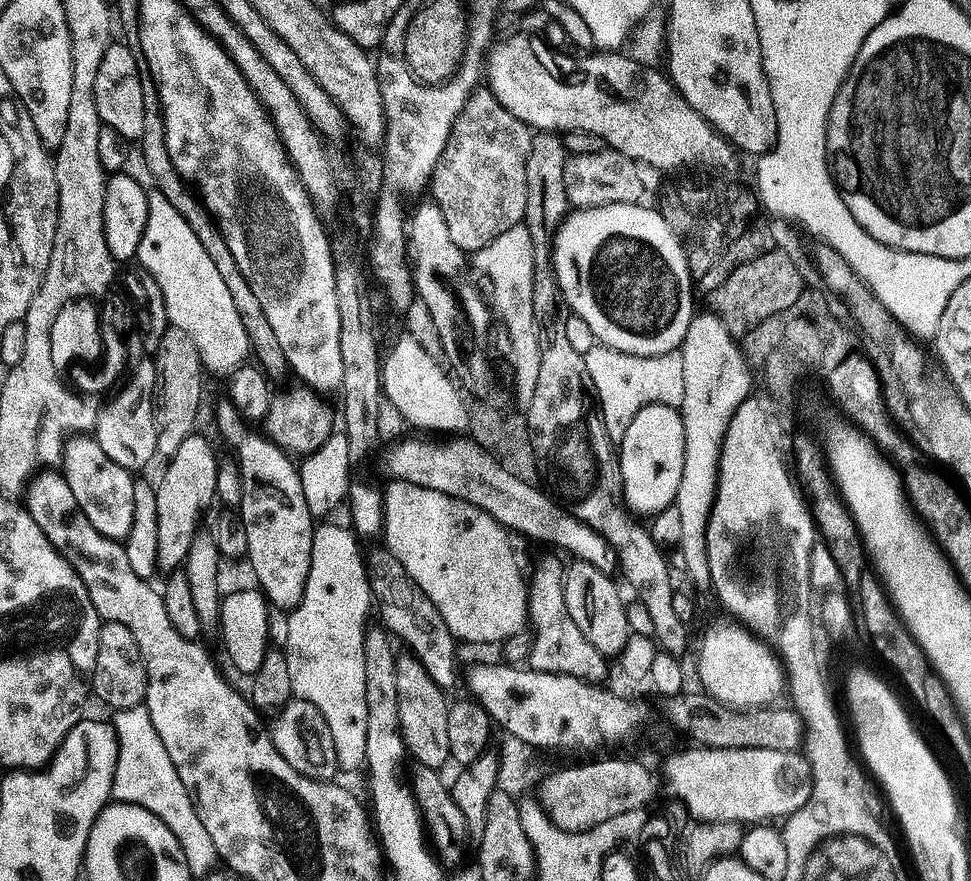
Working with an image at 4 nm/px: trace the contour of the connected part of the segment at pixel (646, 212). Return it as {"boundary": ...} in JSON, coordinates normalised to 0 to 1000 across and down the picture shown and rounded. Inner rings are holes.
{"boundary":[[[662,230],[633,232],[632,234],[620,234],[612,238],[593,238],[586,244],[577,262],[573,266],[573,275],[568,284],[568,299],[575,311],[577,321],[577,335],[580,344],[589,348],[589,354],[615,381],[617,389],[623,395],[630,395],[633,400],[649,402],[650,404],[684,404],[703,396],[704,385],[711,375],[713,360],[718,358],[719,350],[713,342],[713,327],[715,331],[715,314],[709,304],[709,294],[704,287],[704,280],[694,266],[694,261],[686,252],[683,240],[671,236],[663,236]]]}

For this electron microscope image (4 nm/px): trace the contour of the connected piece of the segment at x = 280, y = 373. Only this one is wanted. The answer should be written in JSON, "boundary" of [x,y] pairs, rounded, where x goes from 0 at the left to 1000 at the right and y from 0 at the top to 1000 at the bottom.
{"boundary":[[[152,102],[148,106],[148,119],[150,120],[150,148],[146,148],[146,157],[142,161],[142,168],[148,176],[148,186],[152,190],[152,195],[157,199],[160,217],[171,222],[179,238],[191,249],[192,257],[200,261],[201,269],[208,275],[209,283],[212,284],[221,305],[226,308],[229,320],[233,320],[233,329],[237,329],[237,338],[241,338],[241,348],[245,351],[246,359],[249,360],[249,371],[260,389],[260,404],[265,409],[267,417],[271,418],[276,430],[281,434],[292,431],[299,427],[297,407],[290,402],[290,393],[286,389],[286,384],[282,380],[282,375],[278,371],[278,365],[274,362],[274,355],[270,353],[270,343],[262,335],[262,329],[257,329],[257,320],[245,306],[245,297],[241,297],[241,288],[237,288],[237,279],[233,279],[233,270],[229,261],[223,257],[222,249],[214,242],[214,235],[200,217],[194,205],[186,202],[179,184],[175,179],[175,170],[171,166],[171,143],[169,142],[169,119],[165,117],[165,106],[161,102]]]}

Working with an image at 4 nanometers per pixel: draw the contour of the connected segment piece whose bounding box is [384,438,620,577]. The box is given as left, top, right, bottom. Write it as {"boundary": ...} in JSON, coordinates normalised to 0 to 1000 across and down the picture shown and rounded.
{"boundary":[[[453,497],[420,498],[405,503],[395,518],[395,531],[404,540],[403,544],[447,556],[488,573],[495,581],[505,583],[520,600],[542,606],[552,615],[573,620],[625,654],[631,655],[637,648],[635,627],[619,607],[595,593],[557,553],[548,553],[524,539],[512,519],[487,498],[468,497],[463,504],[456,504]]]}

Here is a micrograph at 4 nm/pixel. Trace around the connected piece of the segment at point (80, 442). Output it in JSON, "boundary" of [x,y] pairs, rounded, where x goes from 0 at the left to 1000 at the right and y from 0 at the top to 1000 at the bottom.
{"boundary":[[[93,495],[74,496],[66,507],[64,539],[72,556],[76,556],[76,565],[80,565],[82,582],[91,589],[93,597],[97,597],[97,602],[101,602],[101,606],[120,615],[135,610],[142,545],[137,537],[115,524],[103,503]]]}

